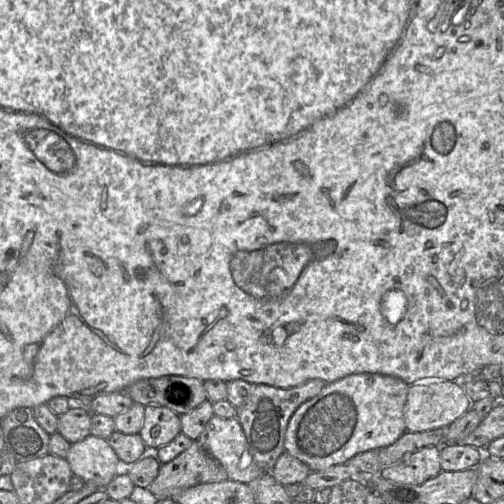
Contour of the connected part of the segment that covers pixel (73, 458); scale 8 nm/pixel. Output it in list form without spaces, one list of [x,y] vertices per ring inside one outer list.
[[[88,435],[71,444],[65,457],[71,471],[85,481],[105,488],[122,470],[121,462],[106,439]]]

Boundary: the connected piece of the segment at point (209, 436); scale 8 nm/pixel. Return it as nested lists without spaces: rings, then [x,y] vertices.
[[[213,415],[197,441],[225,468],[229,480],[247,484],[262,475],[262,470],[249,451],[245,433],[236,417],[225,419]]]

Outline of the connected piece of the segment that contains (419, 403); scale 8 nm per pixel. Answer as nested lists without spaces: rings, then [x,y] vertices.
[[[429,380],[409,386],[404,407],[406,431],[421,432],[448,427],[453,421],[471,409],[472,402],[464,390],[454,381]]]

